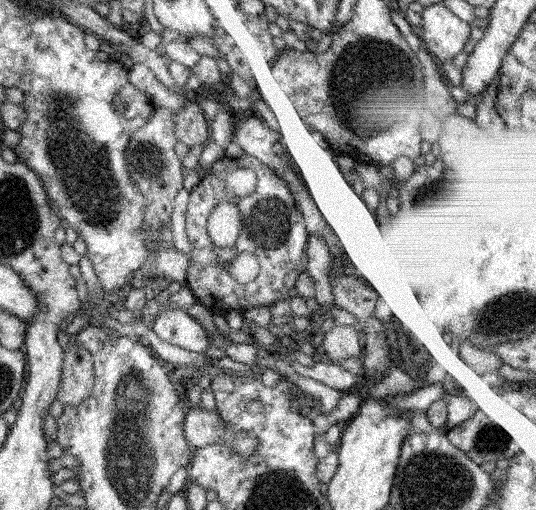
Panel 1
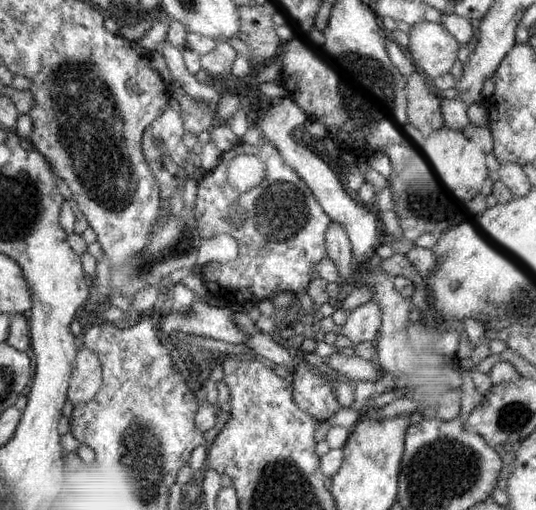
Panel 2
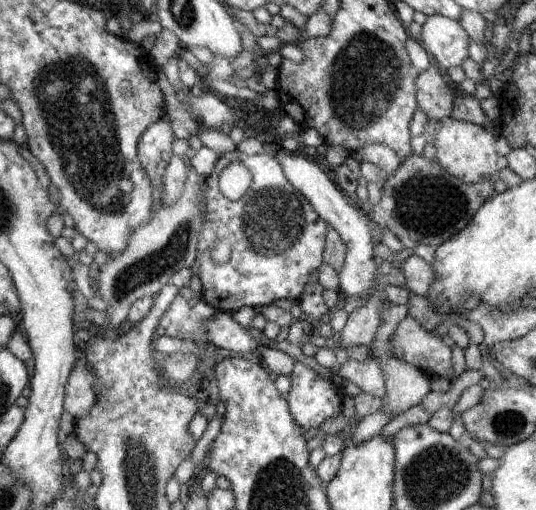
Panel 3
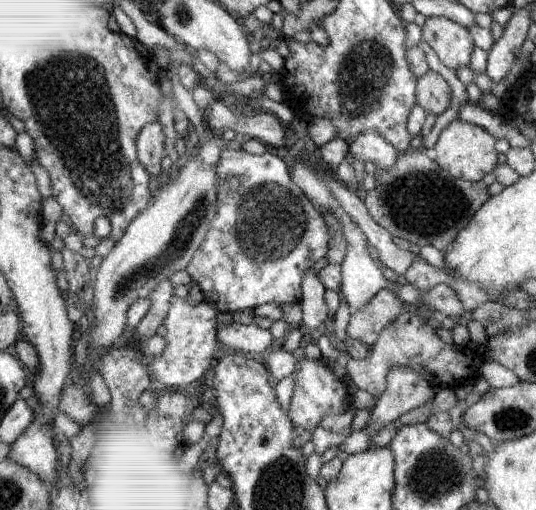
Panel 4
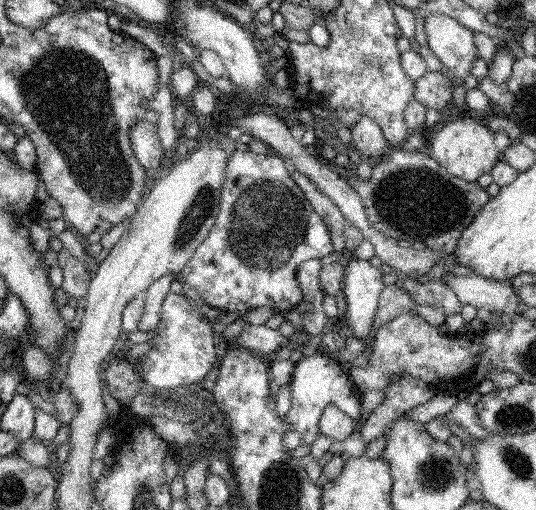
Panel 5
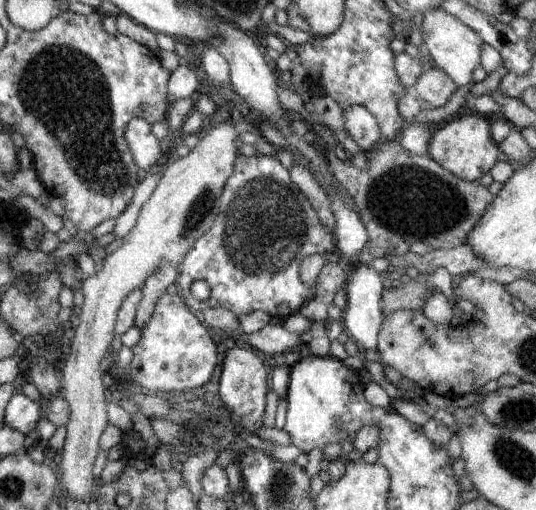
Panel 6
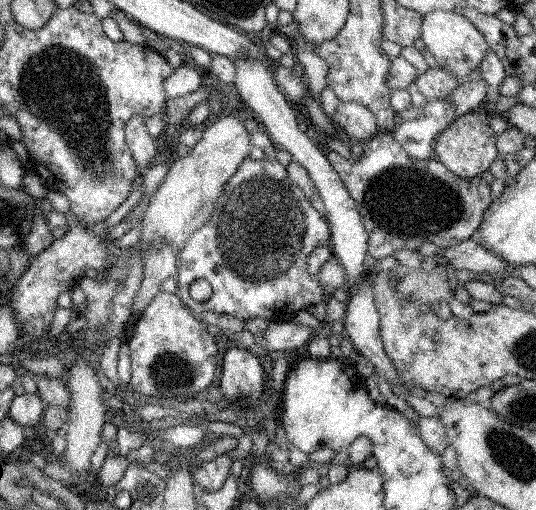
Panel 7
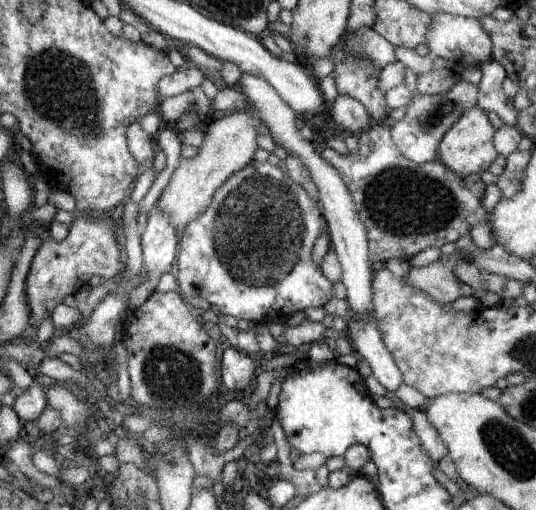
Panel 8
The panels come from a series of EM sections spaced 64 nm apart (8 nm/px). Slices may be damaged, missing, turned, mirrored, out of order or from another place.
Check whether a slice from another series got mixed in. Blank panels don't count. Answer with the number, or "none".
none

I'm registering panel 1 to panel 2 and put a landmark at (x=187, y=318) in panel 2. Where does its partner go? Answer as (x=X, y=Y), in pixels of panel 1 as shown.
(x=175, y=329)

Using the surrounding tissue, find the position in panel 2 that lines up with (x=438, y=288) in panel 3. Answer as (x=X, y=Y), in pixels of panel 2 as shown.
(x=449, y=275)

